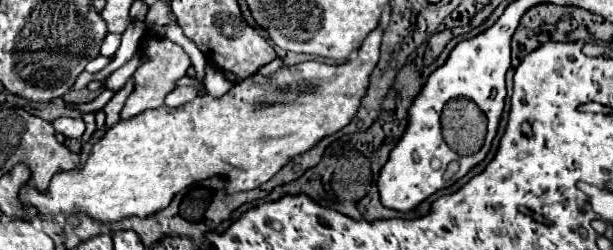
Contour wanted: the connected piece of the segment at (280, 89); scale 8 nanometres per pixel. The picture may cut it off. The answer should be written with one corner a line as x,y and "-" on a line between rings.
383,26
367,36
357,56
353,56
345,64
323,64
323,62
303,62
291,68
281,68
273,76
251,76
239,80
227,94
215,98
211,94
203,94
185,106
169,108
161,106
157,110
147,110
135,118
121,120
93,146
93,152
85,166
77,168
77,172
59,172
55,180
49,184
47,194
39,194
27,184
21,192
21,200
25,204
35,206
41,214
87,214
99,222
119,222
129,216
147,218
167,208
171,200
185,188
203,182
211,176
227,176
227,194
255,190
267,180
271,180
291,158
309,152
323,138
345,128
361,106
361,100
369,88
369,76
379,60
379,44
383,36

